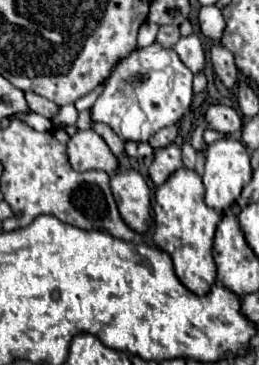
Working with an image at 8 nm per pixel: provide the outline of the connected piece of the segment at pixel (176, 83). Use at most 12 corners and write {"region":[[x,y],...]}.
{"region":[[172,49],[164,67],[122,57],[90,113],[118,135],[126,111],[146,115],[142,141],[192,103],[192,71]]}

